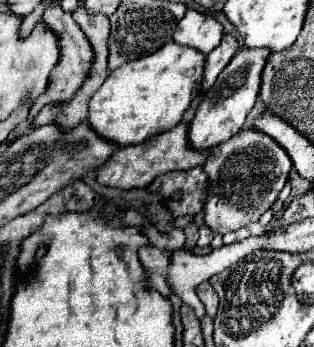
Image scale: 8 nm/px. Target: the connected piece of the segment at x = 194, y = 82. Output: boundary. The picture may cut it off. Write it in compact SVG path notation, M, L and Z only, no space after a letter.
M168 42L160 52L122 64L104 80L88 102L88 124L104 140L122 146L142 144L150 136L174 128L198 96L204 74L204 54Z

